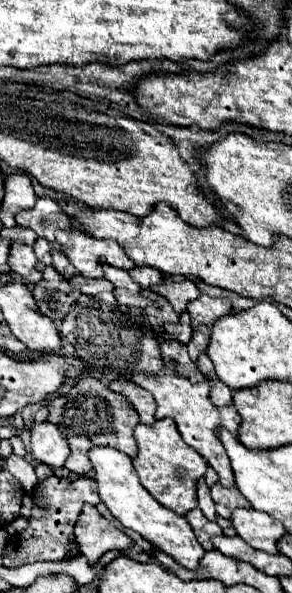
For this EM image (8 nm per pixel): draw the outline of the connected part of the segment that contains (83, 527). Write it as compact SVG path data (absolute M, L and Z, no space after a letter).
M92 504L82 506L82 514L78 516L74 534L80 552L88 558L90 564L98 562L98 558L108 550L126 550L134 544L130 536L126 536L120 528L100 516L96 506Z

